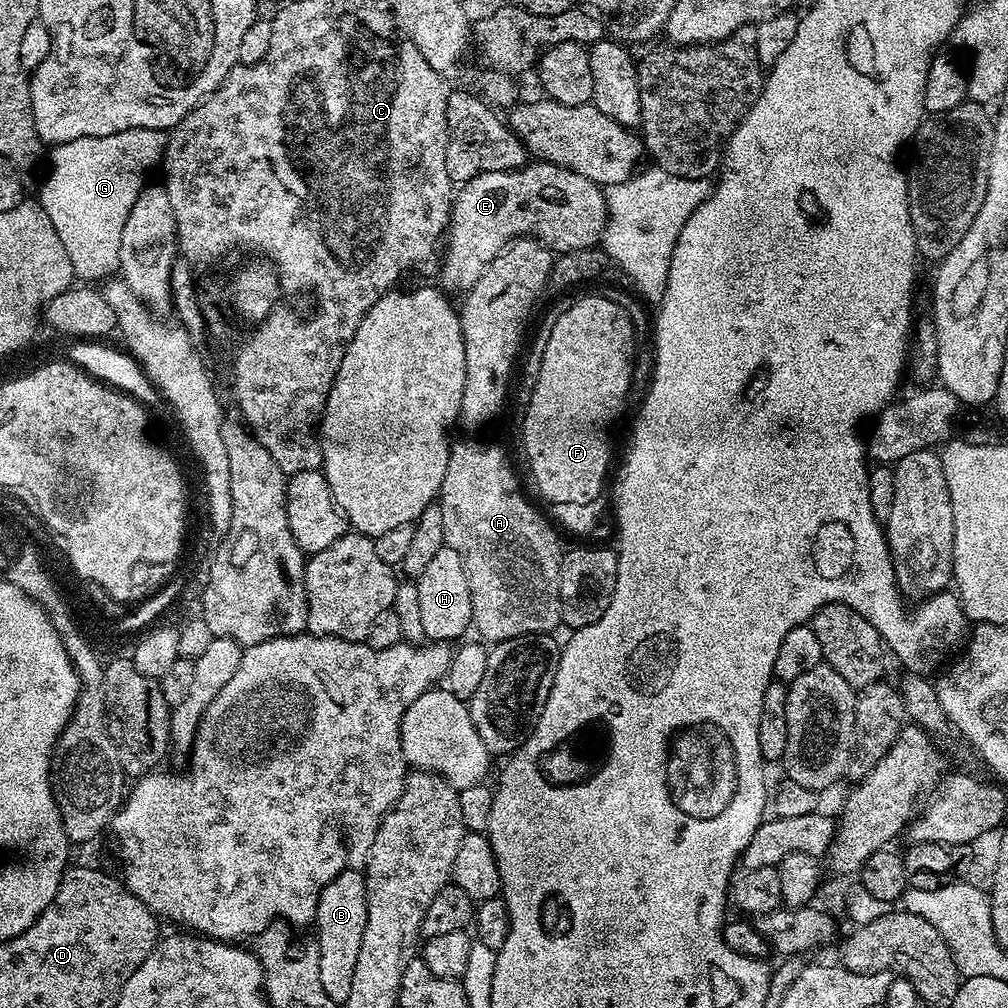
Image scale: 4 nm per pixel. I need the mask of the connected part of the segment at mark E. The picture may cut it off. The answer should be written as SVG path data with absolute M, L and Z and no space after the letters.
M528 162L519 171L477 174L472 180L463 183L452 201L446 235L442 240L444 261L440 264L441 282L439 283L445 289L472 288L474 282L478 282L482 270L490 266L492 259L506 245L521 238L535 238L556 254L597 247L601 243L604 227L608 221L608 207L604 201L604 193L605 189L601 185L590 182L590 178L582 174L574 174L557 164Z

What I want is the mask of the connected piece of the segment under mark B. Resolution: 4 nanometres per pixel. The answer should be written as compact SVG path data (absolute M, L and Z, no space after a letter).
M345 868L327 883L319 894L313 920L316 928L318 976L326 996L338 1006L342 1006L350 996L354 967L361 949L362 934L365 932L366 896L363 873Z

